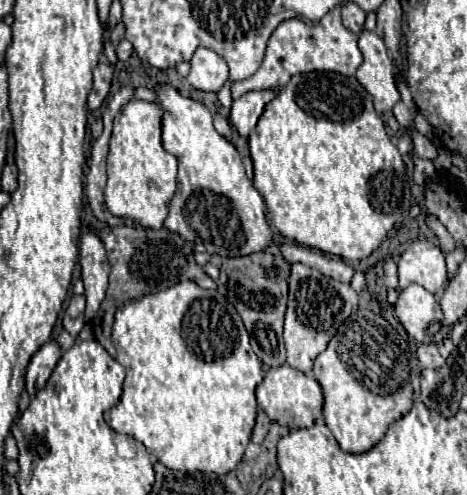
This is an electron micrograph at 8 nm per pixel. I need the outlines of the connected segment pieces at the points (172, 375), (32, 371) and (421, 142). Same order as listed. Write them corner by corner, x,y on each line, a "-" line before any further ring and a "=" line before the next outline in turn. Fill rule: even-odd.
180,281
164,291
132,299
116,311
112,343
118,353
116,361
126,369
122,399
107,414
108,425
118,433
126,433
116,433
118,453
130,457
136,445
144,443
146,451
174,471
226,475
236,469
254,429
254,389
262,381
262,361
250,347
240,315
224,295
202,289
192,281
=
50,339
48,343
44,343
44,347
40,347
40,351
36,355
32,355
28,371
26,371
26,389
30,393
30,397
44,387
44,383
48,381
48,377
52,375
56,363
62,357
62,349
60,343
56,339
=
408,127
413,141
413,151
420,158
433,161
438,155
437,147
414,128

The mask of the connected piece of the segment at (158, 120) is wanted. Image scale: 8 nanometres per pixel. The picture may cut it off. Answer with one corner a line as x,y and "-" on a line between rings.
132,99
114,119
114,131
108,153
108,185
106,203
118,217
130,217
146,229
160,229
168,205
176,193
176,157
162,147
162,107

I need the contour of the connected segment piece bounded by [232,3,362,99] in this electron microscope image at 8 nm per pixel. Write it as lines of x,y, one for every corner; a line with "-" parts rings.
342,3
336,5
330,13
324,15
324,19
320,19
314,25
306,25
302,19
286,19
272,31
268,39
266,57
260,69
252,77
240,83
232,83
232,97
238,99
248,91
258,91
258,89
280,89
296,73
334,71
352,77
356,69
362,65
362,53
356,41
358,35
348,31
342,23

